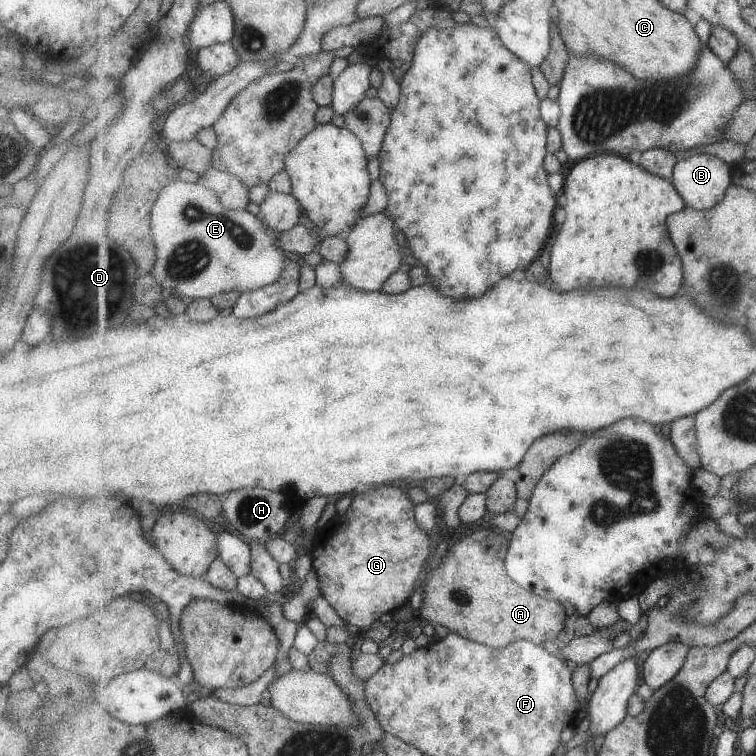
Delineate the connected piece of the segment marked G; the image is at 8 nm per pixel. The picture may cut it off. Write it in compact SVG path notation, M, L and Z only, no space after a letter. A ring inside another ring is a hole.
M381 486L377 490L367 490L357 496L355 506L345 514L337 514L331 522L318 529L312 550L312 568L320 583L320 592L327 602L337 610L337 614L354 629L374 627L381 614L392 613L407 604L410 596L422 581L426 564L430 559L429 534L417 524L416 504L409 498L407 489Z

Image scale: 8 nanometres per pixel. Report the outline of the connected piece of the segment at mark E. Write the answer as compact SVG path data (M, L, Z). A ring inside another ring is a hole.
M175 180L160 190L152 212L152 237L156 243L157 260L152 273L163 288L188 296L193 301L211 299L225 292L247 292L277 282L287 262L285 249L273 244L274 237L265 223L246 209L227 210L211 188L197 182Z

